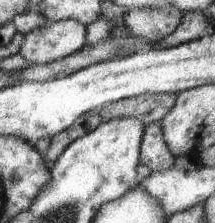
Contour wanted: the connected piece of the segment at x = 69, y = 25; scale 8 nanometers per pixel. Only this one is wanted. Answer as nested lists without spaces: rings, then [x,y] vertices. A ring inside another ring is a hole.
[[[71,19],[30,32],[20,53],[30,65],[50,65],[82,51],[87,43],[88,26]]]

